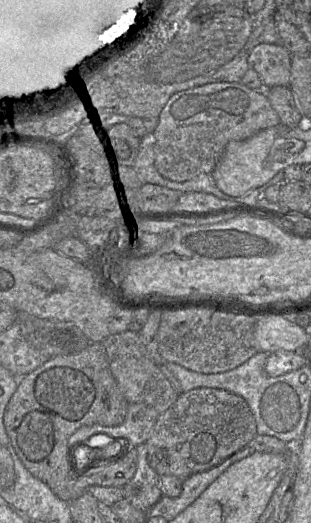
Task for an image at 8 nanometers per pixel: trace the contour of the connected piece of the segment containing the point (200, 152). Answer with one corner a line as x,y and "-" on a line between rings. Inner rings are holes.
214,82
177,92
163,107
152,132
154,165
163,177
176,182
191,180
202,173
212,173
229,142
247,139
279,123
280,118
271,106
265,89
250,89
238,82

